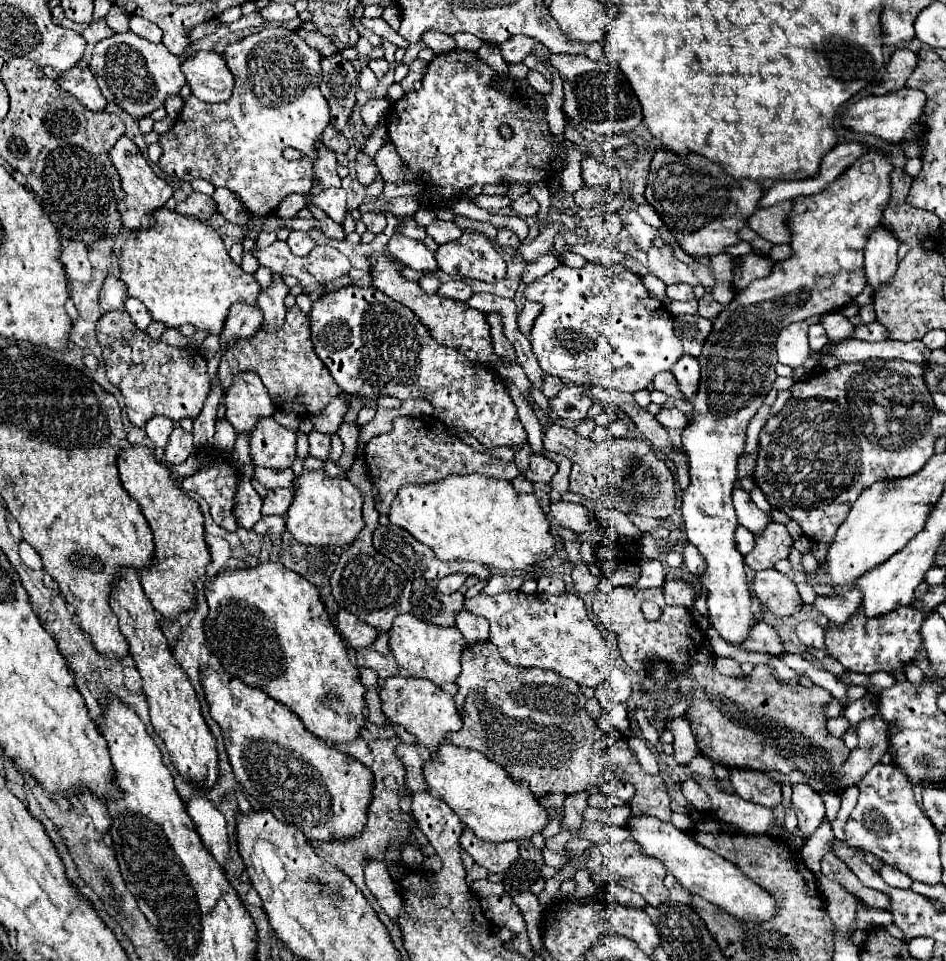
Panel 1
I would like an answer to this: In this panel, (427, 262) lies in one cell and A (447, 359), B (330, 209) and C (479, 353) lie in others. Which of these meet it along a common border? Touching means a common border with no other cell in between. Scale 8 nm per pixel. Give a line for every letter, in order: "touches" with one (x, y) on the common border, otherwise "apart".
A: apart
B: apart
C: touches (398, 261)

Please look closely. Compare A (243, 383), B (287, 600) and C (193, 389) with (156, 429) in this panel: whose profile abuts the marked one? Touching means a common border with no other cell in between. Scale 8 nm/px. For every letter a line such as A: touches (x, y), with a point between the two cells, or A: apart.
A: apart
B: apart
C: touches (160, 415)

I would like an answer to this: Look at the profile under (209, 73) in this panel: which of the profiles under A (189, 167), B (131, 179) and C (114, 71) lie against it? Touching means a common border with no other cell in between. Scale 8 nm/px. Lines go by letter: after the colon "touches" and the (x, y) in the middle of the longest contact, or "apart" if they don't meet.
A: touches (232, 88)
B: apart
C: touches (183, 71)

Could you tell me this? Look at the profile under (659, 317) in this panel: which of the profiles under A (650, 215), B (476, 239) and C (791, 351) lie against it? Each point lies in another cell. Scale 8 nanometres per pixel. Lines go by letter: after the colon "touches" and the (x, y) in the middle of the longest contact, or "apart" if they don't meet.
A: apart
B: apart
C: apart

